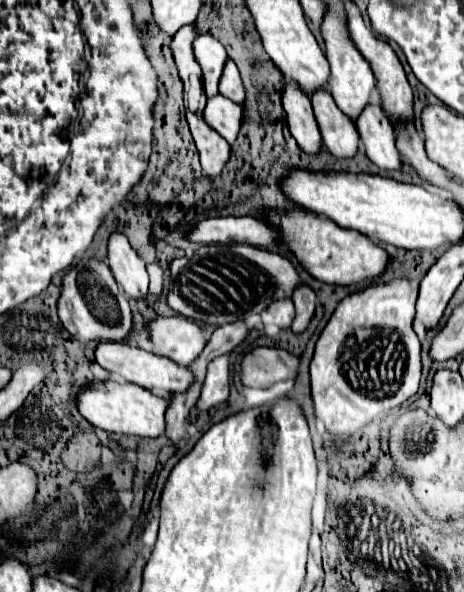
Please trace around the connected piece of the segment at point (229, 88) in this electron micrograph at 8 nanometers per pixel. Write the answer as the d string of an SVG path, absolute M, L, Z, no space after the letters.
M228 60L224 66L222 78L220 78L220 94L230 98L236 104L244 104L244 100L246 100L246 90L242 86L240 72L232 60Z

